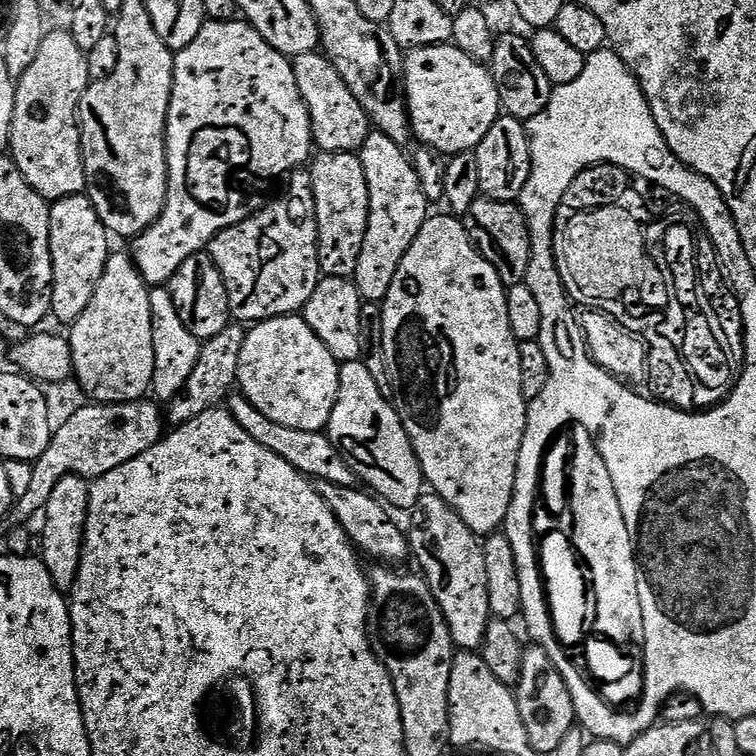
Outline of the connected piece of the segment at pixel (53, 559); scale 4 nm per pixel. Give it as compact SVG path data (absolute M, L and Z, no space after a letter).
M67 476L62 478L62 482L58 482L58 486L50 494L50 502L46 502L42 513L44 537L41 540L39 537L38 540L38 556L43 560L46 570L50 570L50 578L54 578L56 589L65 594L71 593L78 578L89 502L89 481L83 480L80 476Z

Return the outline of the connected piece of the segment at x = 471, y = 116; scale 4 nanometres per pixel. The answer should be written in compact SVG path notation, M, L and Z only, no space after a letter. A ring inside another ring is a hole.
M449 42L446 44L435 44L434 46L426 46L425 48L413 48L403 57L402 60L402 91L408 102L408 119L412 122L413 137L421 145L427 146L434 152L442 152L445 156L451 158L460 152L471 152L478 146L478 142L482 142L482 138L486 138L486 130L490 130L490 126L494 126L494 122L502 115L500 106L500 91L496 85L488 64L479 64L474 58L470 58L470 54L462 54L462 50L458 50L455 44Z

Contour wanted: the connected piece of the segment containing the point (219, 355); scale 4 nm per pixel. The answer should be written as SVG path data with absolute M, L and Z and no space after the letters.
M230 322L222 334L214 334L200 350L200 357L193 373L185 382L179 393L179 398L171 401L166 416L173 425L179 426L198 414L206 414L206 410L219 408L233 395L237 387L236 375L238 374L238 358L242 355L242 342L246 342L246 328L243 323Z

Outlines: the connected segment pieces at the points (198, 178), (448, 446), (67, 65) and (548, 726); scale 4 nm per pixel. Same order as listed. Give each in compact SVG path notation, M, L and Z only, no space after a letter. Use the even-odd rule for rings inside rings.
M240 18L226 21L209 19L202 26L198 38L194 38L194 42L190 42L190 46L186 46L182 51L175 53L175 57L172 97L168 107L168 135L164 137L164 145L168 151L168 197L166 198L166 206L162 210L162 214L153 219L147 230L131 241L132 248L130 247L133 262L138 266L138 270L150 286L167 285L174 278L174 274L178 274L178 266L182 266L182 262L186 262L186 258L190 258L196 252L205 251L219 232L225 232L227 228L232 228L248 219L250 215L249 202L246 198L240 196L234 186L239 179L244 177L243 172L262 168L262 161L256 157L256 148L261 148L260 156L264 160L270 159L272 152L280 152L280 168L285 174L293 171L296 166L294 165L296 156L301 156L304 162L308 162L311 161L314 155L310 114L306 102L298 90L298 78L294 78L292 60L283 56L278 50L274 50L274 46L270 46L270 42L266 42L266 38L262 38L262 34L258 34L258 30L253 28L251 24Z
M452 214L445 215L429 215L428 219L424 221L422 230L418 230L418 238L414 238L410 250L406 250L406 258L402 258L402 262L398 266L398 274L394 274L394 282L382 302L382 342L389 361L398 373L399 383L400 380L404 383L404 388L395 389L394 403L406 434L414 446L414 454L418 458L420 469L424 472L427 487L454 509L458 518L462 518L462 522L466 522L466 526L470 526L470 530L475 536L487 538L493 532L503 529L504 520L510 510L510 502L514 498L518 454L528 421L529 401L524 399L522 390L520 341L514 338L514 330L510 330L510 314L506 312L506 302L508 301L506 285L502 282L502 278L498 278L498 270L494 270L494 266L490 266L490 262L486 262L483 254L476 249L465 221Z
M68 30L48 31L46 38L42 38L38 58L15 81L10 158L22 170L22 178L46 201L78 196L87 189L80 145L80 103L89 83L88 54L74 42Z
M539 646L525 647L520 682L515 685L514 695L533 753L556 753L558 746L562 746L562 738L566 738L566 734L570 734L570 730L577 727L578 721L574 698L562 678L560 664L549 649Z

